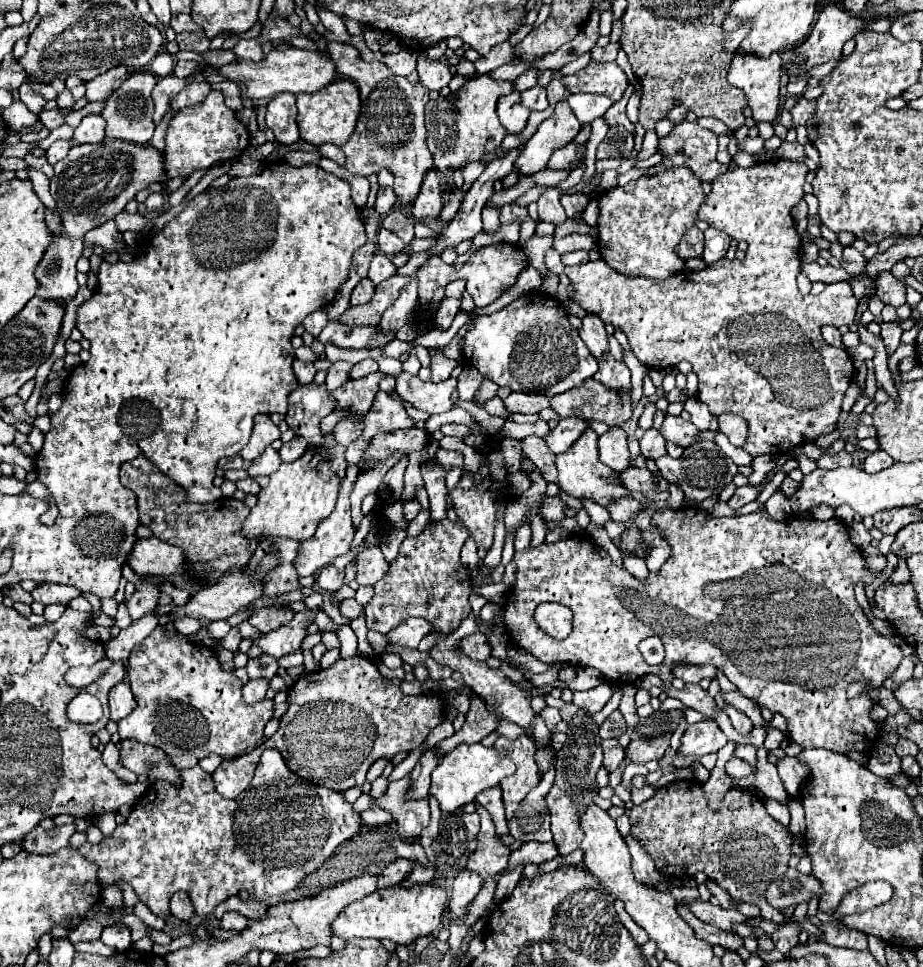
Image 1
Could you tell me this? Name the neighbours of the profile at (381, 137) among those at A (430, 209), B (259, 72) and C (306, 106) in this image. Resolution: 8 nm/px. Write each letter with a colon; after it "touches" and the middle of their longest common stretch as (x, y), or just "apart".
A: touches (421, 186)
B: touches (333, 62)
C: touches (359, 108)

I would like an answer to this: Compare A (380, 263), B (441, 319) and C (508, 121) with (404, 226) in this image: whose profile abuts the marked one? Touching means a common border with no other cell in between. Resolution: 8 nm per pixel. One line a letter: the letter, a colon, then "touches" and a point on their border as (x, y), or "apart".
A: apart
B: apart
C: apart

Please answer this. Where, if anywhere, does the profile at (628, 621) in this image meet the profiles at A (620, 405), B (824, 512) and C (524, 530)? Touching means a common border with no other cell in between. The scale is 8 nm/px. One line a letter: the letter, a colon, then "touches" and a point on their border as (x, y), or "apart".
A: apart
B: touches (820, 519)
C: touches (522, 550)

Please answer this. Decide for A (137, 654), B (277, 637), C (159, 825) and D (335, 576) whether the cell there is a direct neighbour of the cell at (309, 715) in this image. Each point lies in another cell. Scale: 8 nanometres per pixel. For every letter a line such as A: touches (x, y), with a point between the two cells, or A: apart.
A: touches (245, 752)
B: apart
C: touches (254, 771)
D: apart

